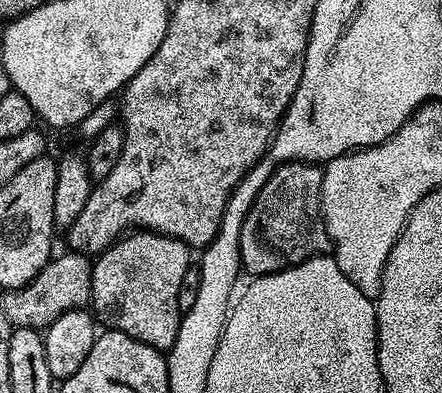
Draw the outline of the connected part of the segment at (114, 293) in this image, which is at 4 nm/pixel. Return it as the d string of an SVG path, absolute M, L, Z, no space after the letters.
M135 229L115 240L110 247L94 256L91 264L90 310L104 328L120 331L150 347L164 353L171 350L177 341L177 329L181 312L177 305L182 277L192 266L193 255L186 243L174 239L172 235L160 235L158 231Z

